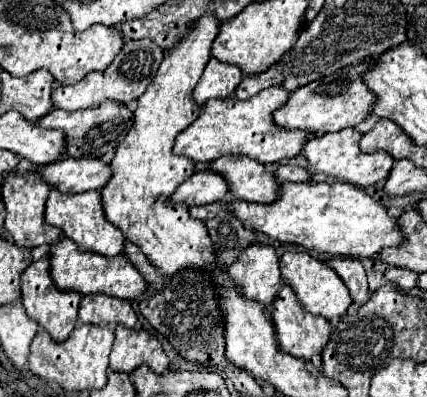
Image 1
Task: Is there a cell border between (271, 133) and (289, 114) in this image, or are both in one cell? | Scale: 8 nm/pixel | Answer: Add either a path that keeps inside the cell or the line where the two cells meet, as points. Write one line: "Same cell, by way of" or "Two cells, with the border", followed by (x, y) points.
Two cells, with the border (290, 93), (287, 103), (273, 114), (275, 124), (289, 130), (308, 130), (315, 136)

